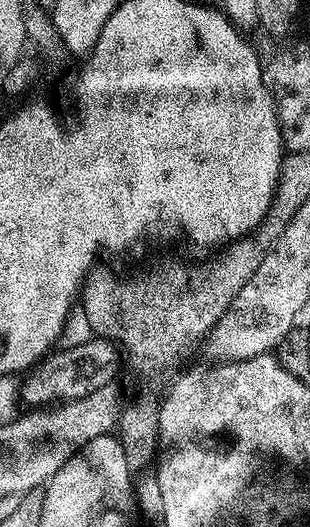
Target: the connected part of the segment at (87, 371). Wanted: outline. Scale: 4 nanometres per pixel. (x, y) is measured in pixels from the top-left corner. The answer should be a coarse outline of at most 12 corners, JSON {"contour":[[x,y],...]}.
{"contour":[[93,339],[27,370],[18,397],[56,407],[117,380],[118,351]]}

